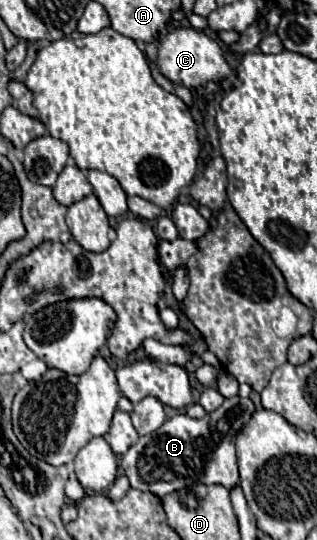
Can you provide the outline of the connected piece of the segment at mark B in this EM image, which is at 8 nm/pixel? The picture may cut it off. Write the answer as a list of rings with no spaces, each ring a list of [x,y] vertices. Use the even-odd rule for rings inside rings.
[[[232,396],[226,398],[220,408],[206,414],[204,418],[190,418],[186,414],[180,414],[166,420],[154,434],[142,436],[126,452],[126,458],[122,456],[122,470],[126,460],[126,476],[130,480],[130,486],[136,490],[150,490],[160,498],[180,488],[194,486],[198,482],[206,486],[220,484],[232,490],[240,484],[234,454],[234,438],[252,412],[254,404],[250,398]]]

